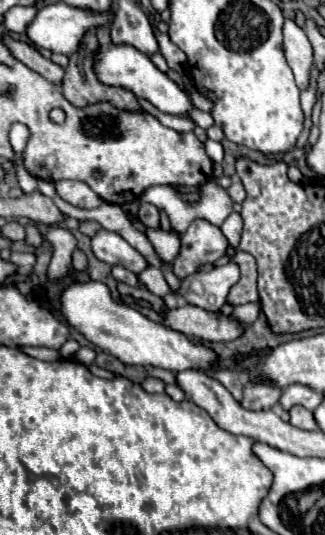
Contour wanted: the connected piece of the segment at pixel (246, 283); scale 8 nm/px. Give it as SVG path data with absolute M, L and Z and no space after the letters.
M242 277L228 293L226 303L230 303L232 307L236 305L244 305L244 303L254 303L258 301L258 293L256 293L256 277Z

